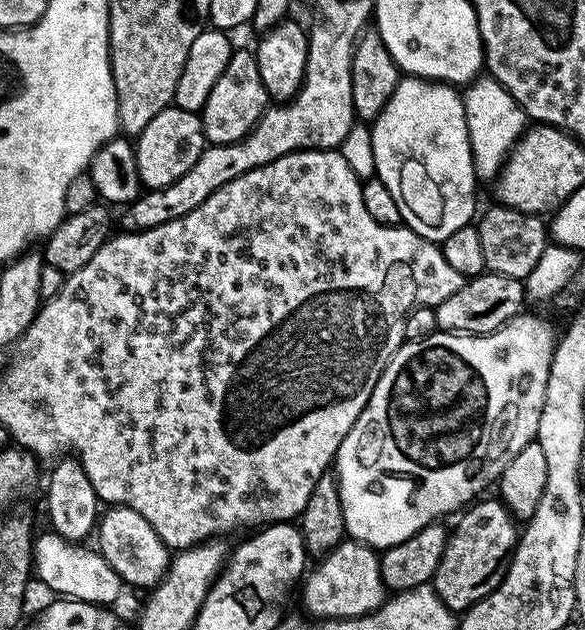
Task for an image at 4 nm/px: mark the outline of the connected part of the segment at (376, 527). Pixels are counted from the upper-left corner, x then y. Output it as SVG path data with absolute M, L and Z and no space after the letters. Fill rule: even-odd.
M522 313L489 335L434 333L422 339L402 342L398 346L397 352L389 358L389 363L383 369L363 413L359 413L355 425L343 437L343 441L337 450L335 482L337 484L337 496L341 502L341 516L345 522L346 536L354 543L363 543L365 546L374 549L394 547L399 545L399 541L407 541L407 537L419 533L419 529L438 522L442 518L440 515L445 515L448 511L458 510L457 512L460 512L466 505L472 504L482 494L480 491L488 483L496 484L500 480L506 465L527 444L536 440L539 413L543 409L547 377L551 369L553 350L557 347L558 338L558 332L556 330L553 332L553 327L547 320L540 319L537 315Z

